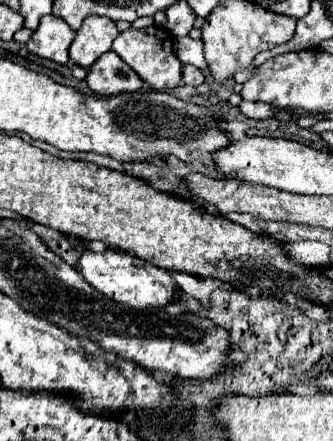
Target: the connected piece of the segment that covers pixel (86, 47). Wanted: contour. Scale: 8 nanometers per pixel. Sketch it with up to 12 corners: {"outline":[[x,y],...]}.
{"outline":[[87,16],[69,58],[89,68],[111,50],[119,30],[111,18]]}

